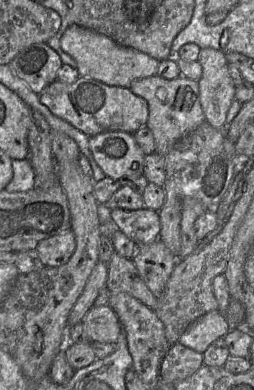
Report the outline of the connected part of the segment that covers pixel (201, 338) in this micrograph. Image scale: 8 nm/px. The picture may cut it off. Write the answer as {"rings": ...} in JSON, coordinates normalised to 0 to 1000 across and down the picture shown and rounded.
{"rings":[[[827,797],[760,823],[701,869],[701,879],[799,905],[858,867],[882,864],[906,833],[858,797]]]}

